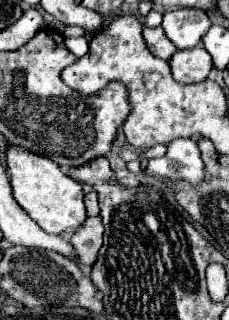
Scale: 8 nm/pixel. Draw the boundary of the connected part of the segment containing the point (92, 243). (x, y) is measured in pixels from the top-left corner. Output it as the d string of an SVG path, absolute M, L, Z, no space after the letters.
M89 217L81 229L77 229L77 233L69 239L77 257L79 257L79 263L85 263L85 265L93 265L95 259L97 259L97 251L103 243L103 225L101 225L101 219L99 217Z

